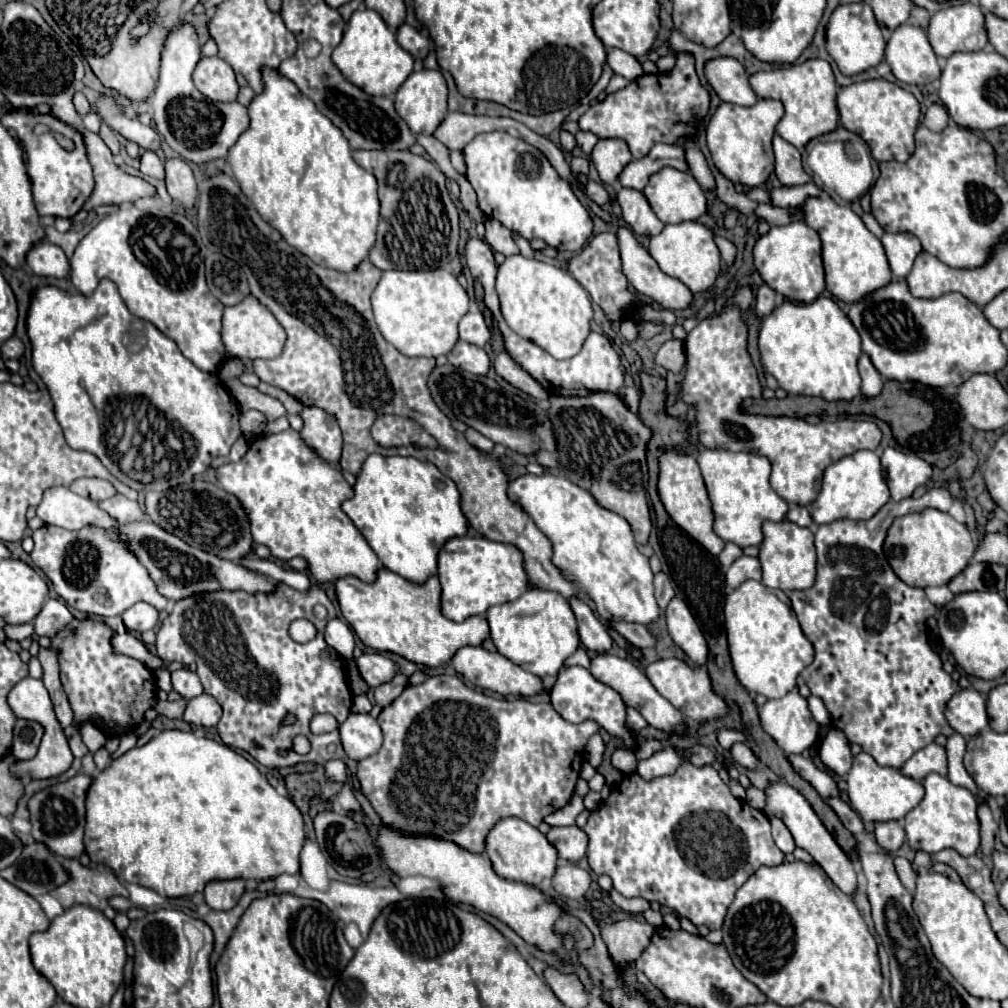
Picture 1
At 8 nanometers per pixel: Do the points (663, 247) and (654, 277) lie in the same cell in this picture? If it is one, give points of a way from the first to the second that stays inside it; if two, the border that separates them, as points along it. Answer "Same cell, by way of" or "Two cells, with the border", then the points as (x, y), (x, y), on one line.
Two cells, with the border (646, 245), (651, 257), (657, 262), (659, 269), (669, 275), (669, 277), (675, 277), (675, 279), (684, 283), (693, 294)

